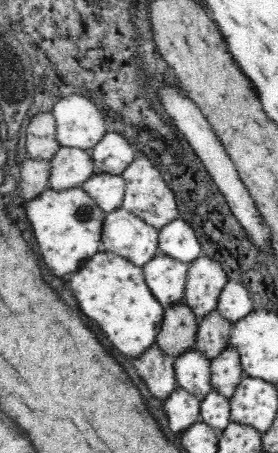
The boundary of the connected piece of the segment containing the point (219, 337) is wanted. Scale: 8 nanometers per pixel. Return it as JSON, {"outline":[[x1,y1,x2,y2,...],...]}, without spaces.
{"outline":[[217,310,210,312,199,321,196,349,200,354,214,360,227,350,230,341,230,330,233,323,224,318]]}

